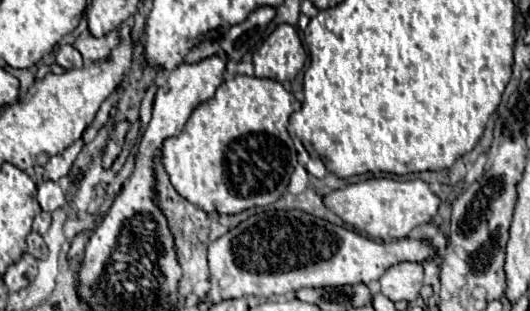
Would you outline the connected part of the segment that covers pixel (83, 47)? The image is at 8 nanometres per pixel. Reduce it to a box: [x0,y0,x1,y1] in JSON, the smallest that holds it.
[73,31,119,63]

